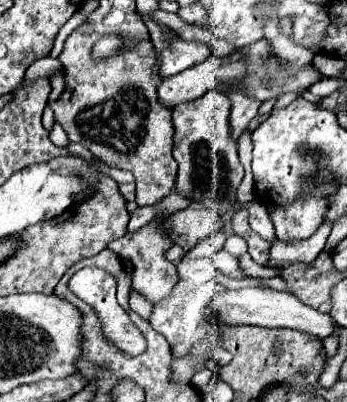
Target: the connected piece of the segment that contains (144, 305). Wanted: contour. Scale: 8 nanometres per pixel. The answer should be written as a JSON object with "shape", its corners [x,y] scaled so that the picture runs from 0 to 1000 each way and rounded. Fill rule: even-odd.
{"shape":[[[380,719],[369,754],[375,754],[375,769],[380,769],[386,779],[398,779],[403,789],[415,789],[415,794],[432,789],[432,779],[438,779],[438,754],[427,754],[427,744],[415,744],[415,734],[403,734],[403,729],[392,729],[392,724]]]}

